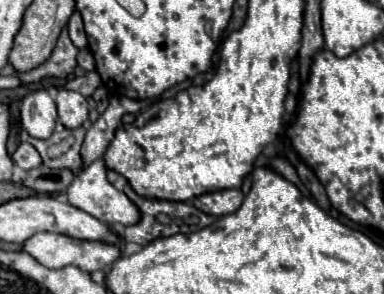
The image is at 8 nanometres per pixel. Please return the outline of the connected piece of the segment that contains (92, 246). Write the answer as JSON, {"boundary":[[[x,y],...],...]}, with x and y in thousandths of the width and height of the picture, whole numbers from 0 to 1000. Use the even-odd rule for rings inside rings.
{"boundary":[[[91,793],[60,827],[60,854],[76,861],[96,895],[128,908],[128,915],[159,915],[169,901],[195,901],[227,929],[258,922],[258,915],[284,915],[294,888],[310,881],[310,840],[305,833],[273,833],[263,820],[211,820],[190,813],[159,793]]]}

